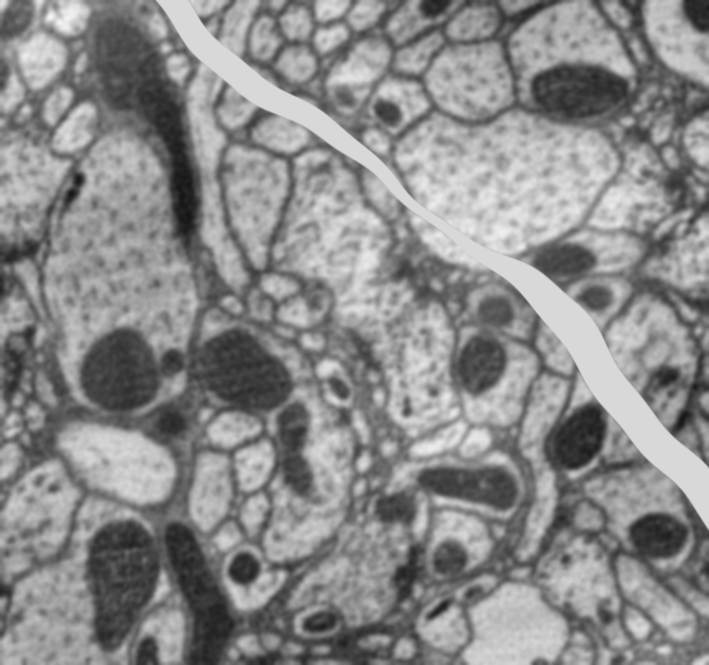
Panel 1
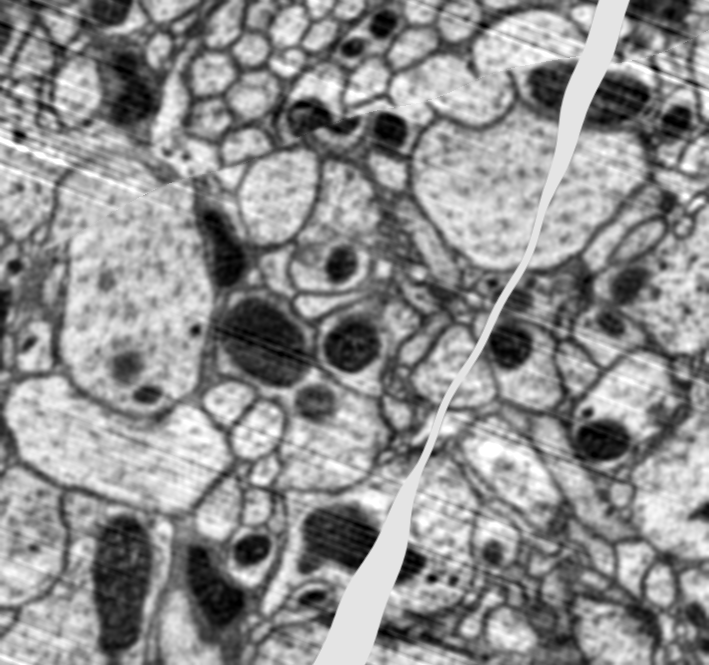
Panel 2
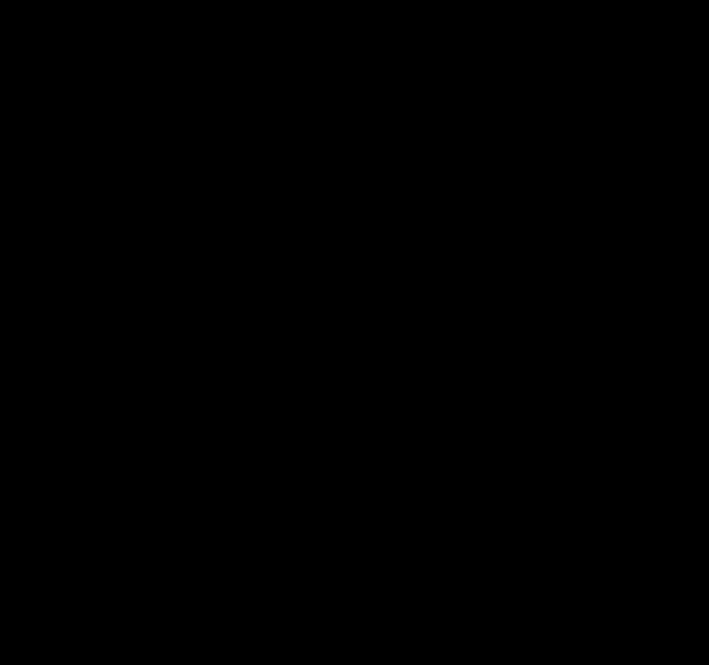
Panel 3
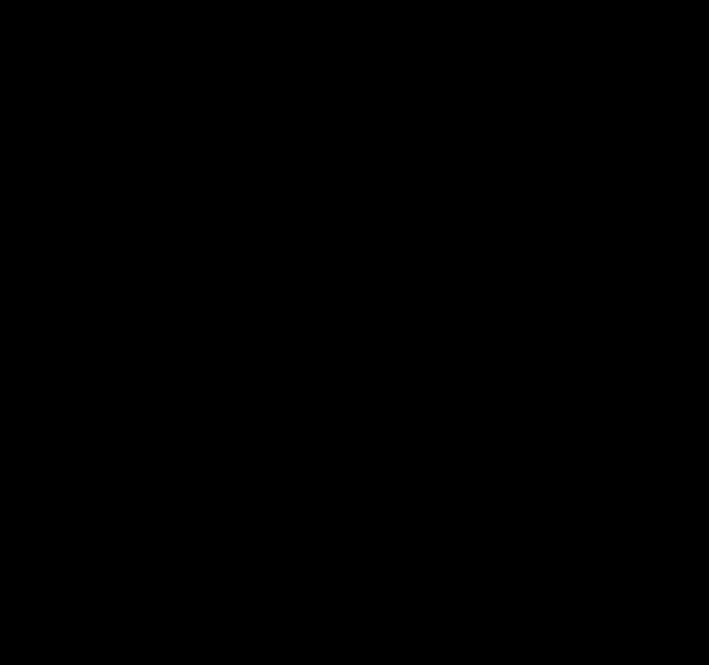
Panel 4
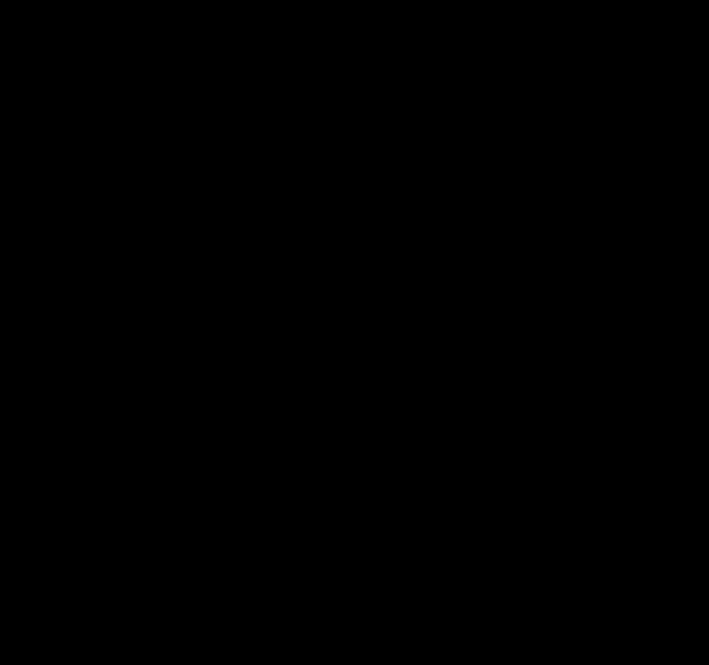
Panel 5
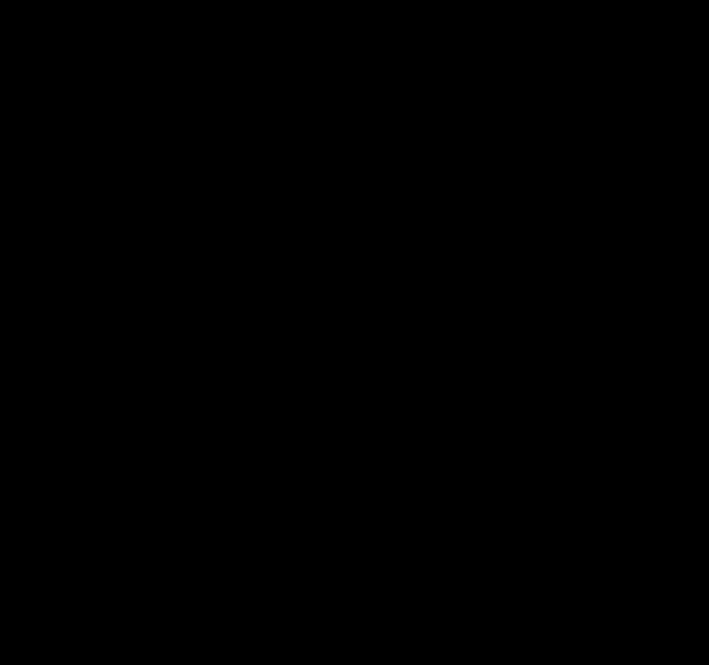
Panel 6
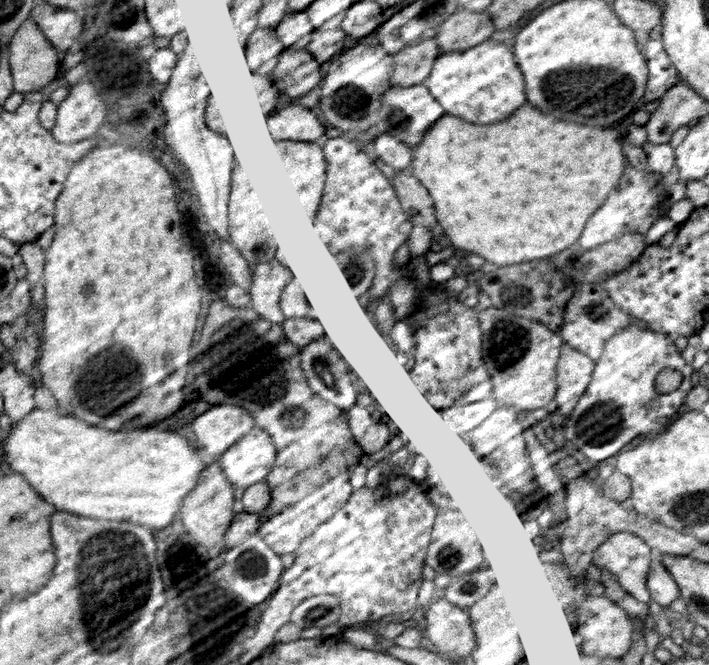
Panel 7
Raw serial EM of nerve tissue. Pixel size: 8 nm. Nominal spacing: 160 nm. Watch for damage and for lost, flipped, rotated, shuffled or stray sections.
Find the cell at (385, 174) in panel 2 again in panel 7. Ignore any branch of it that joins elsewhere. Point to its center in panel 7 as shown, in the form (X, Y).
(391, 151)

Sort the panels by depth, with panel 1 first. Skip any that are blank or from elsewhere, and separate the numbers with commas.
1, 7, 2

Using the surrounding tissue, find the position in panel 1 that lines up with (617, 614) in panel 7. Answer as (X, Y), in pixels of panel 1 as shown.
(580, 641)

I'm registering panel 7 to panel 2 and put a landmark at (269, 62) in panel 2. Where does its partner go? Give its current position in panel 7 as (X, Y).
(302, 50)

